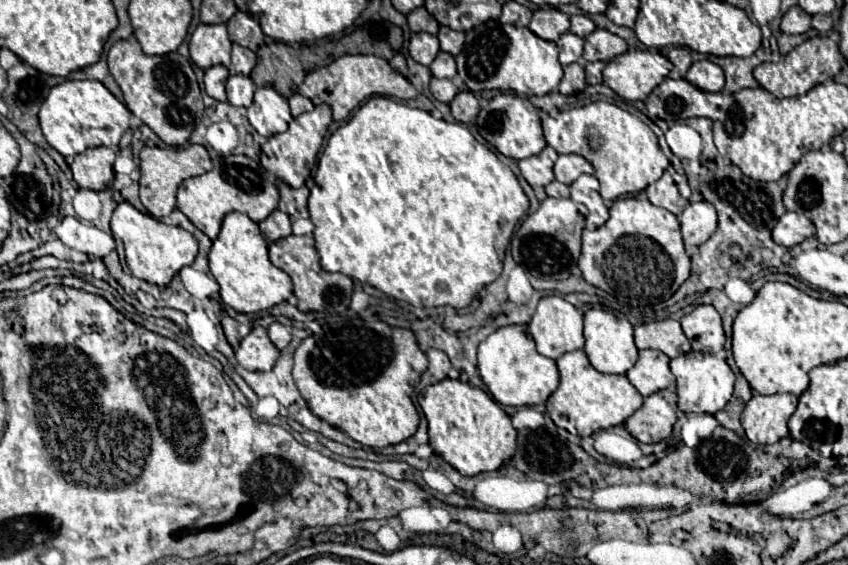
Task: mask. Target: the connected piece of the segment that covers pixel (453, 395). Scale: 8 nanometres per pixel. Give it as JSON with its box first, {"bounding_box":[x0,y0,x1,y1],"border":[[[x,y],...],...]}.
{"bounding_box":[417,378,517,476],"border":[[[445,378],[425,388],[417,400],[429,422],[429,444],[459,474],[475,476],[481,472],[497,470],[513,458],[517,430],[513,428],[511,418],[481,388],[461,380]]]}

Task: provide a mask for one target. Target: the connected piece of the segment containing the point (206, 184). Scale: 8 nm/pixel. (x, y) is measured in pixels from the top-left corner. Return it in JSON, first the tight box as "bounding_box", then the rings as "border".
{"bounding_box":[177,156,277,240],"border":[[[225,156],[211,172],[183,180],[177,192],[177,208],[211,240],[217,238],[225,214],[243,212],[253,222],[261,222],[277,208],[277,204],[277,186],[267,178],[267,170],[247,156]]]}

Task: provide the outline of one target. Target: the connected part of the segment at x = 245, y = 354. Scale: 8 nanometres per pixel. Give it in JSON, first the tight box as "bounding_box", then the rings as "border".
{"bounding_box":[235,326,279,372],"border":[[[255,326],[239,344],[235,350],[237,362],[251,372],[267,372],[275,366],[279,358],[279,350],[273,346],[273,342],[267,336],[267,330],[261,326]]]}

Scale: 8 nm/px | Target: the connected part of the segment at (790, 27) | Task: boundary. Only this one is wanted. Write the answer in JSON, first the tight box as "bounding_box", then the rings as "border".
{"bounding_box":[781,6,811,34],"border":[[[793,6],[783,14],[781,30],[785,34],[805,34],[807,30],[811,30],[811,16],[803,8]]]}

